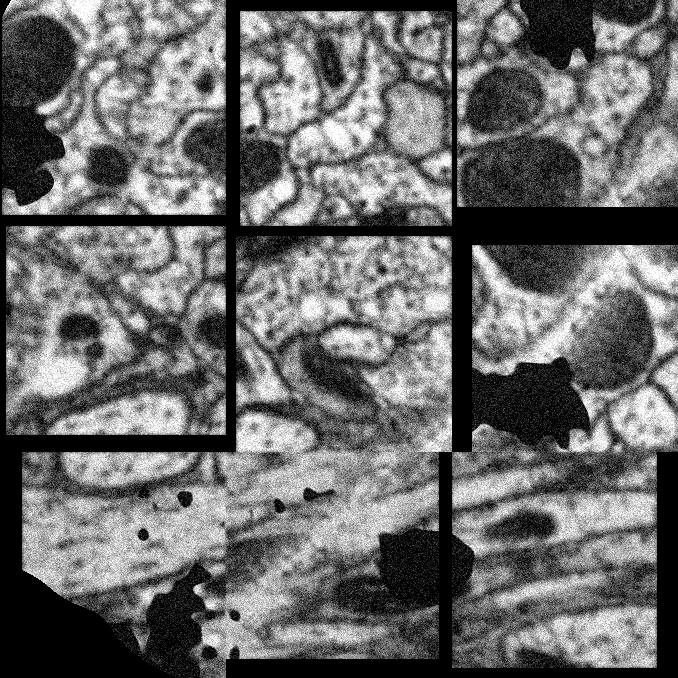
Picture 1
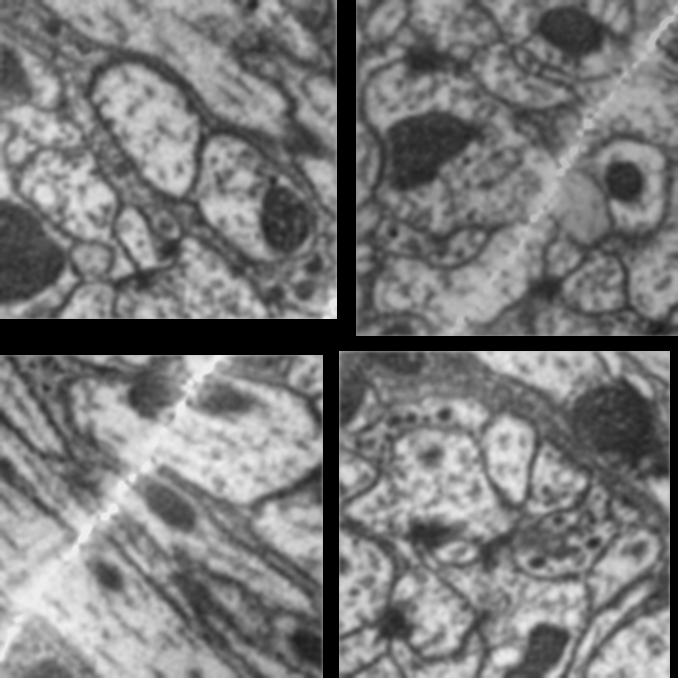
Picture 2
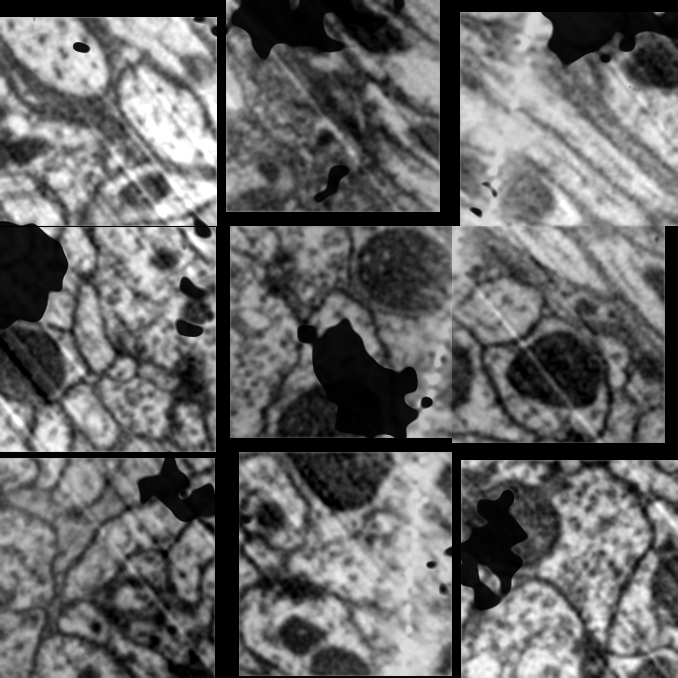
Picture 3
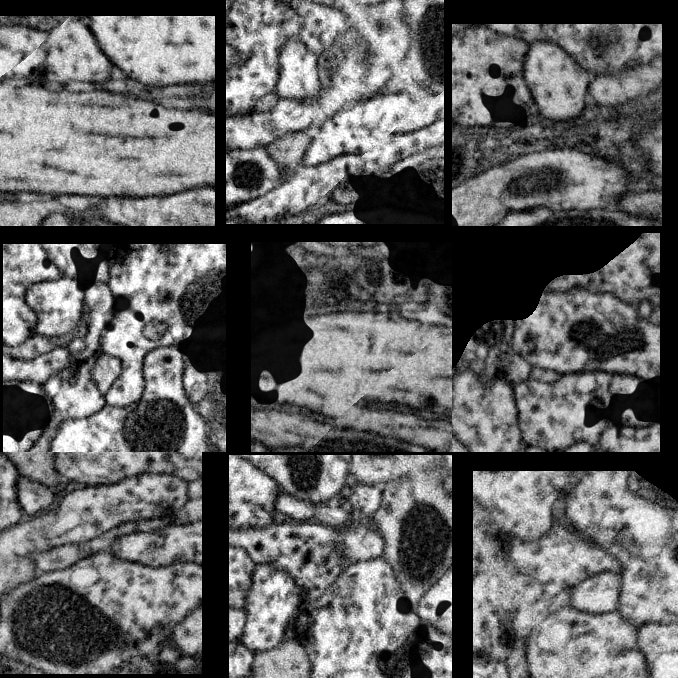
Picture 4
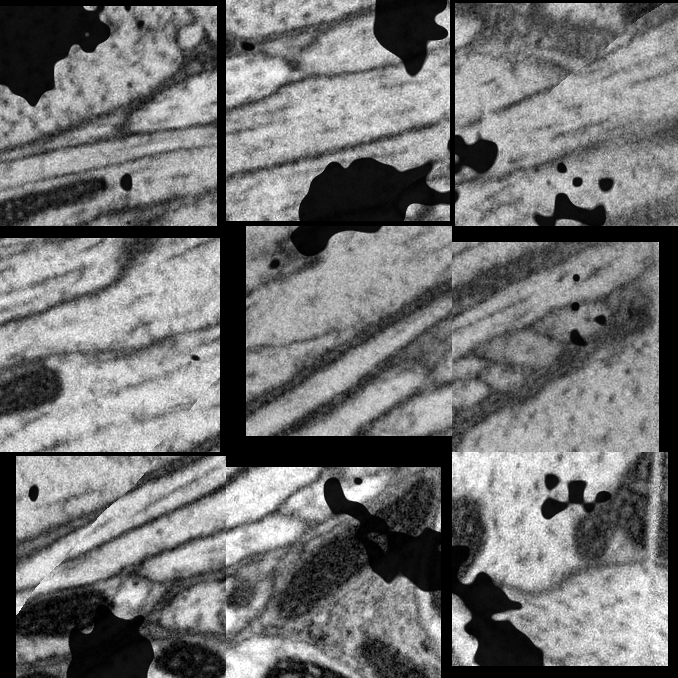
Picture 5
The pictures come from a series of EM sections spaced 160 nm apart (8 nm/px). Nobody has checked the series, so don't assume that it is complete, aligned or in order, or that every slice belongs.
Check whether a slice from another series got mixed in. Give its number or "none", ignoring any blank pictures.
5

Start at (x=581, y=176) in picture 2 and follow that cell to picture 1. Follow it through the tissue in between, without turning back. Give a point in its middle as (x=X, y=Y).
(x=417, y=129)

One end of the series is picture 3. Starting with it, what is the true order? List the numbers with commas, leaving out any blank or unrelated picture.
3, 1, 4, 2

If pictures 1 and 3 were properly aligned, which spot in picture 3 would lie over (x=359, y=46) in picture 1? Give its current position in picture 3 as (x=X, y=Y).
(x=76, y=530)

